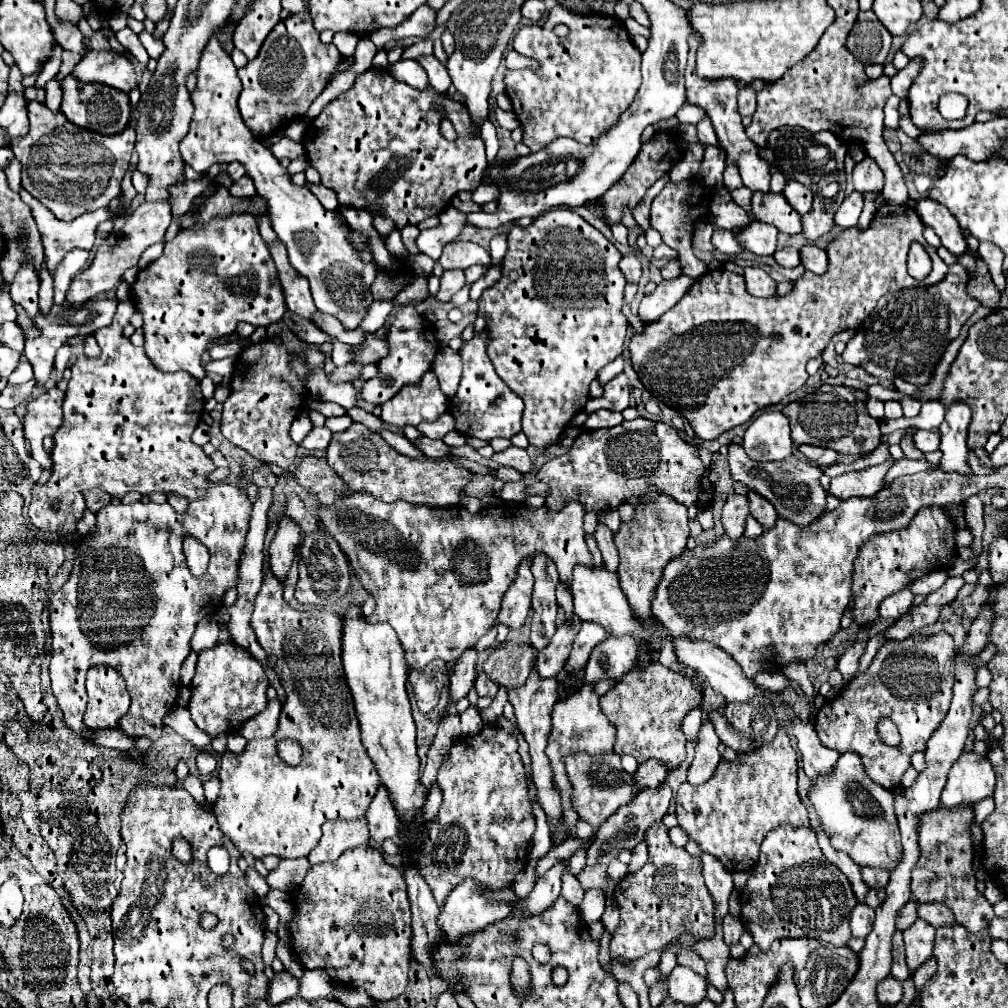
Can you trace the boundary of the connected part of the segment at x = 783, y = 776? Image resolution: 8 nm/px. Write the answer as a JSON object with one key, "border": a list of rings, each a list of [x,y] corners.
{"border":[[[778,731],[772,743],[754,749],[752,753],[740,753],[734,761],[720,761],[714,775],[704,785],[690,785],[682,783],[676,795],[676,817],[678,825],[694,839],[702,851],[714,855],[724,863],[724,867],[734,871],[750,871],[752,865],[758,861],[760,843],[770,829],[780,825],[794,825],[794,827],[808,827],[808,811],[802,805],[798,791],[796,791],[796,751],[790,745],[790,737],[786,731]]]}

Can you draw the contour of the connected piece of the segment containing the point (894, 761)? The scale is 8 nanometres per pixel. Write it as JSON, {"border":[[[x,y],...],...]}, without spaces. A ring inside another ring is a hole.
{"border":[[[940,631],[934,635],[910,635],[902,641],[884,643],[876,653],[870,669],[866,673],[856,675],[856,679],[842,693],[826,701],[824,707],[818,711],[814,719],[814,727],[822,745],[838,753],[844,753],[844,751],[860,753],[866,773],[876,783],[880,783],[888,791],[898,789],[902,775],[910,767],[912,753],[924,751],[924,745],[928,743],[936,725],[940,725],[940,721],[944,719],[944,713],[948,711],[948,705],[952,699],[952,669],[954,669],[954,639],[946,631]],[[882,719],[890,719],[898,727],[898,733],[902,739],[898,747],[890,747],[880,739],[878,723]]]}

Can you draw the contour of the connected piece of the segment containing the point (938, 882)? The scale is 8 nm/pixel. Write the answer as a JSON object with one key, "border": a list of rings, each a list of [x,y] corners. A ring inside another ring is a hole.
{"border":[[[958,805],[956,809],[938,807],[932,813],[924,813],[920,819],[920,859],[911,874],[911,893],[920,903],[944,903],[956,917],[956,923],[968,931],[986,929],[994,917],[992,905],[976,889],[976,877],[972,869],[974,845],[972,845],[972,819],[974,809]]]}

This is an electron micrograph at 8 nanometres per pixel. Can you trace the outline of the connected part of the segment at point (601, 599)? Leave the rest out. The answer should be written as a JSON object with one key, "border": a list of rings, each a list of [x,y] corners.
{"border":[[[576,565],[574,577],[572,577],[572,597],[574,597],[574,613],[582,621],[600,623],[600,625],[604,625],[610,631],[610,635],[616,635],[616,637],[622,637],[622,635],[638,637],[638,639],[646,641],[652,651],[660,651],[660,629],[658,629],[658,621],[654,623],[652,629],[644,629],[642,627],[642,623],[630,611],[628,599],[626,599],[626,595],[620,589],[620,581],[618,581],[616,573],[608,571],[606,567]]]}

